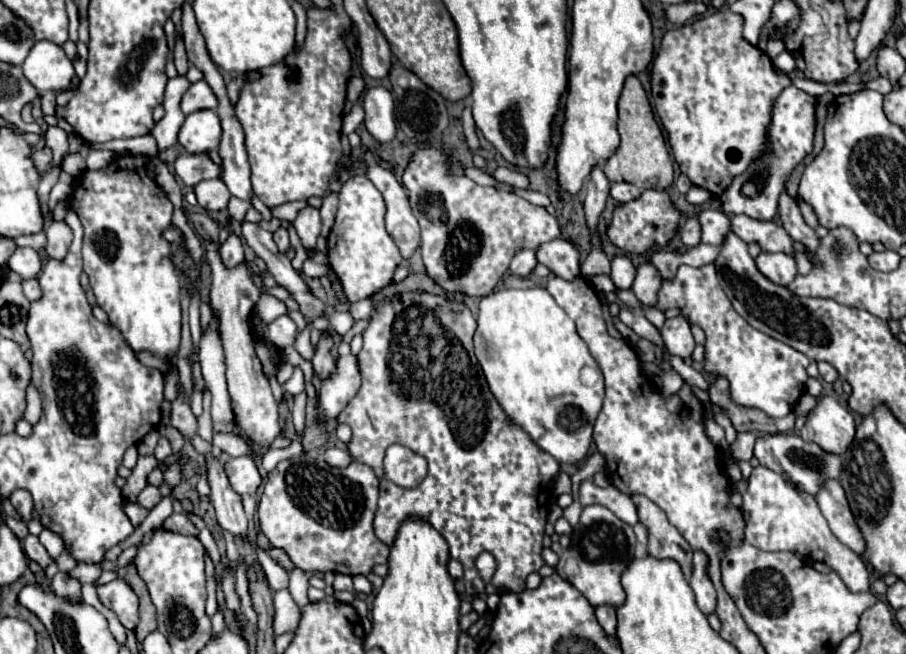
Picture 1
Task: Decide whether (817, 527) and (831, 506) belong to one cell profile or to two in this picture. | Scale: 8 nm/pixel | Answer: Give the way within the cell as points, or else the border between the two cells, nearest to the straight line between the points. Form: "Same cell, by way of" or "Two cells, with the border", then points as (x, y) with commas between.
Two cells, with the border (815, 496), (833, 535), (843, 545), (849, 547), (853, 553), (863, 557)

